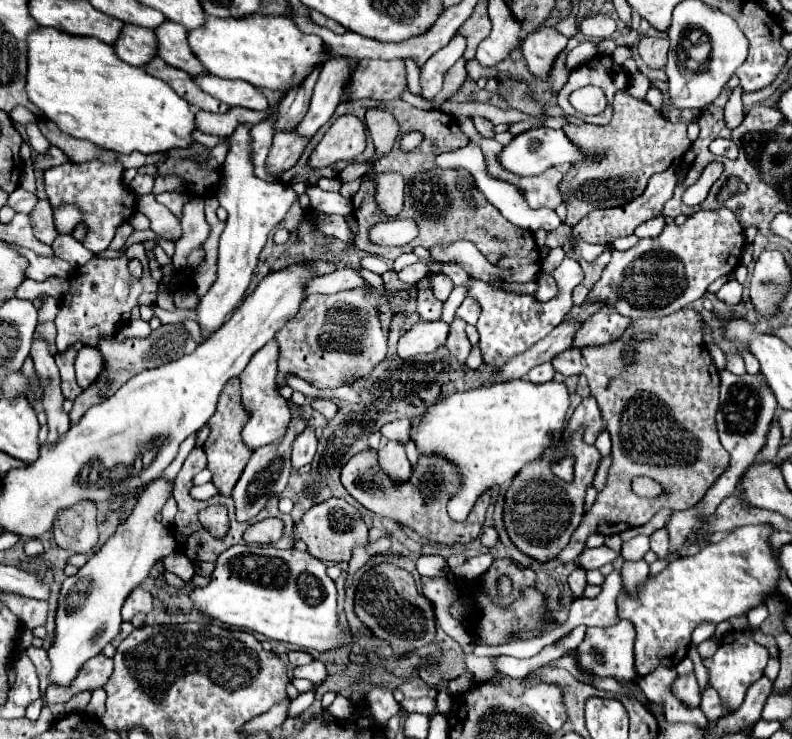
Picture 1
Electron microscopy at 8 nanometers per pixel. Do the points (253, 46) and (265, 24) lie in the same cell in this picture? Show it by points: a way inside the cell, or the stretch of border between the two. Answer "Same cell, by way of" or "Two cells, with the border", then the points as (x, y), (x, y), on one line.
Same cell, by way of (256, 33)

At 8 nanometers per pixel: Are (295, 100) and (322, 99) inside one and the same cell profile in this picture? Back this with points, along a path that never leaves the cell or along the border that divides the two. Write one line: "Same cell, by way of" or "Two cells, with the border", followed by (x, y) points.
Two cells, with the border (297, 128), (308, 112), (313, 88), (316, 86), (322, 66)

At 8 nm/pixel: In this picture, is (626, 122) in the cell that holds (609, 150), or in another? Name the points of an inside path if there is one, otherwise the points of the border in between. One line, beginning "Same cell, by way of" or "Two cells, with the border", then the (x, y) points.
Same cell, by way of (622, 138)

